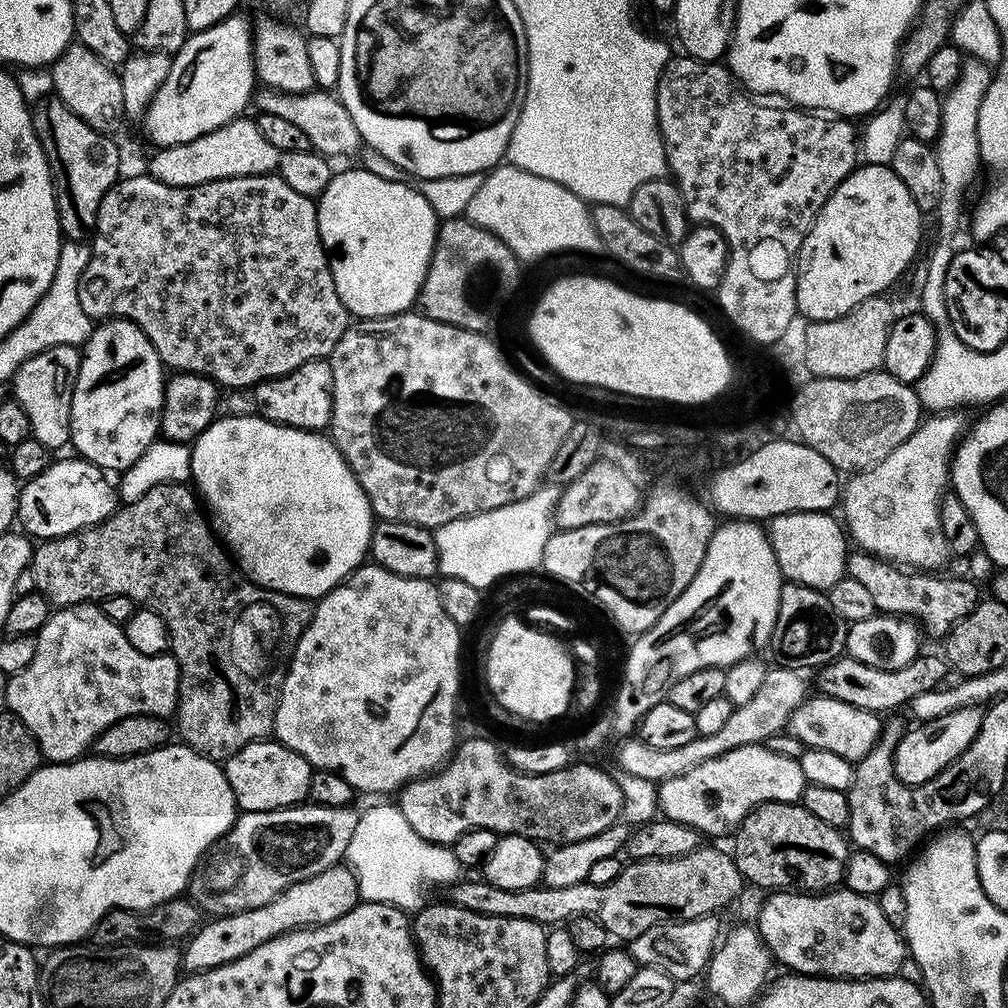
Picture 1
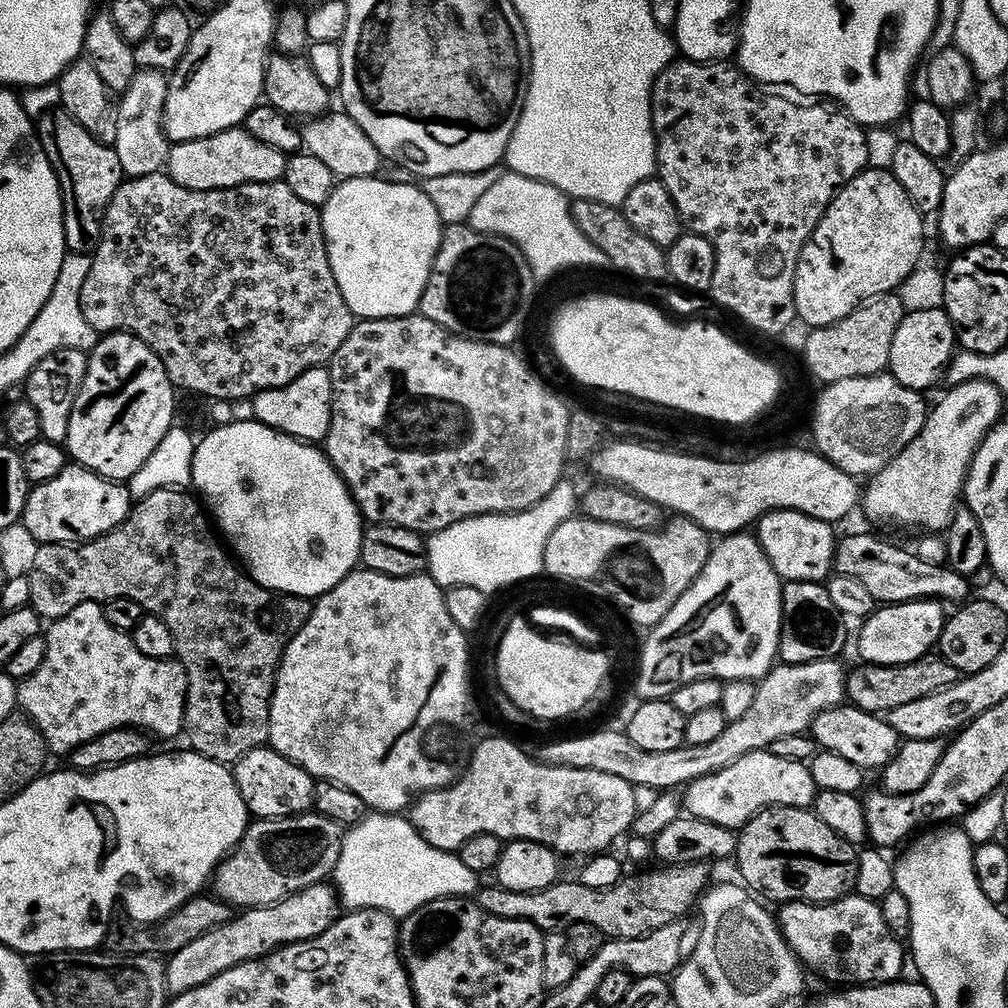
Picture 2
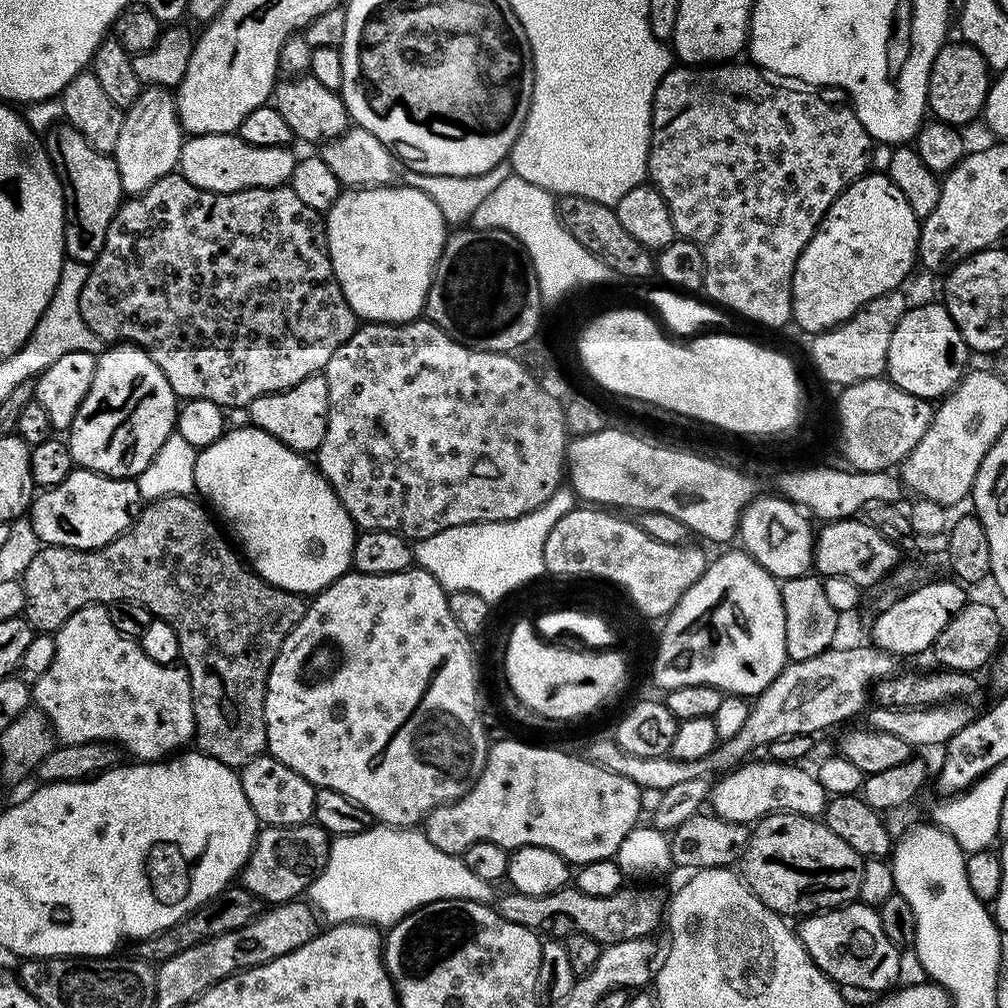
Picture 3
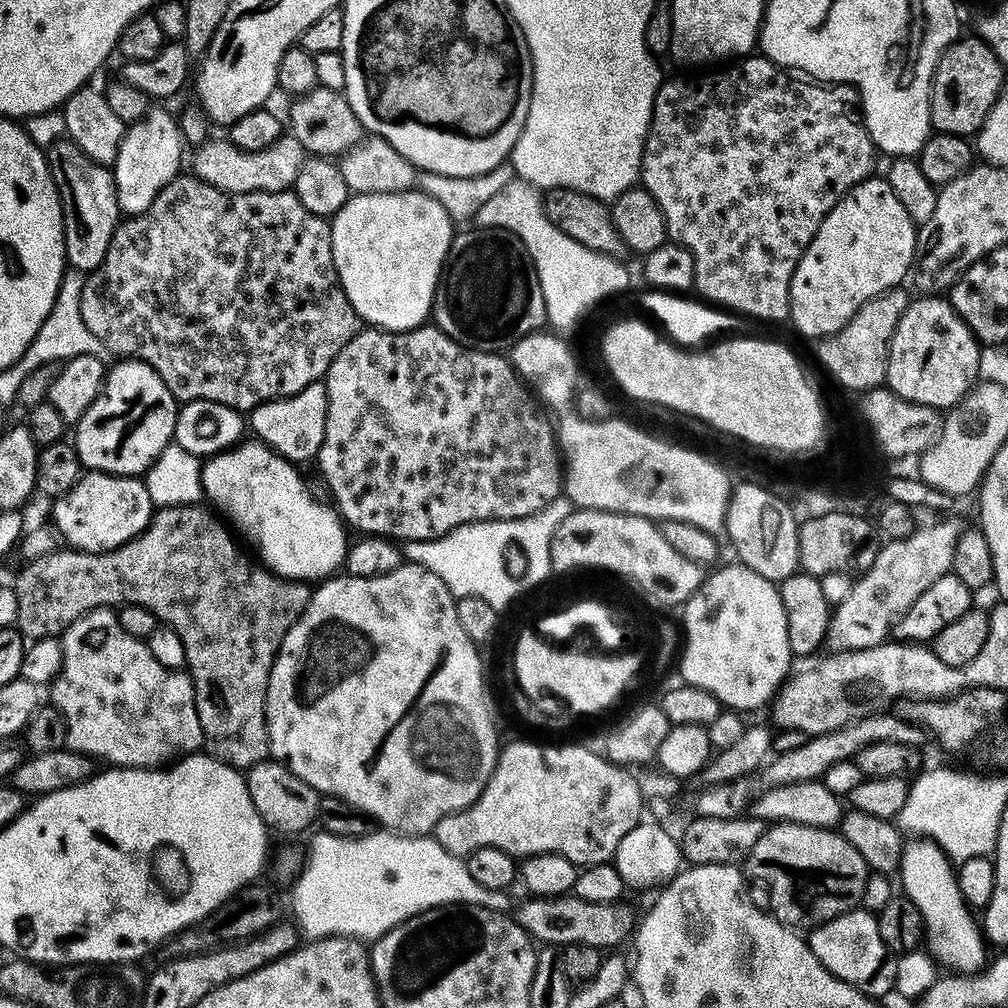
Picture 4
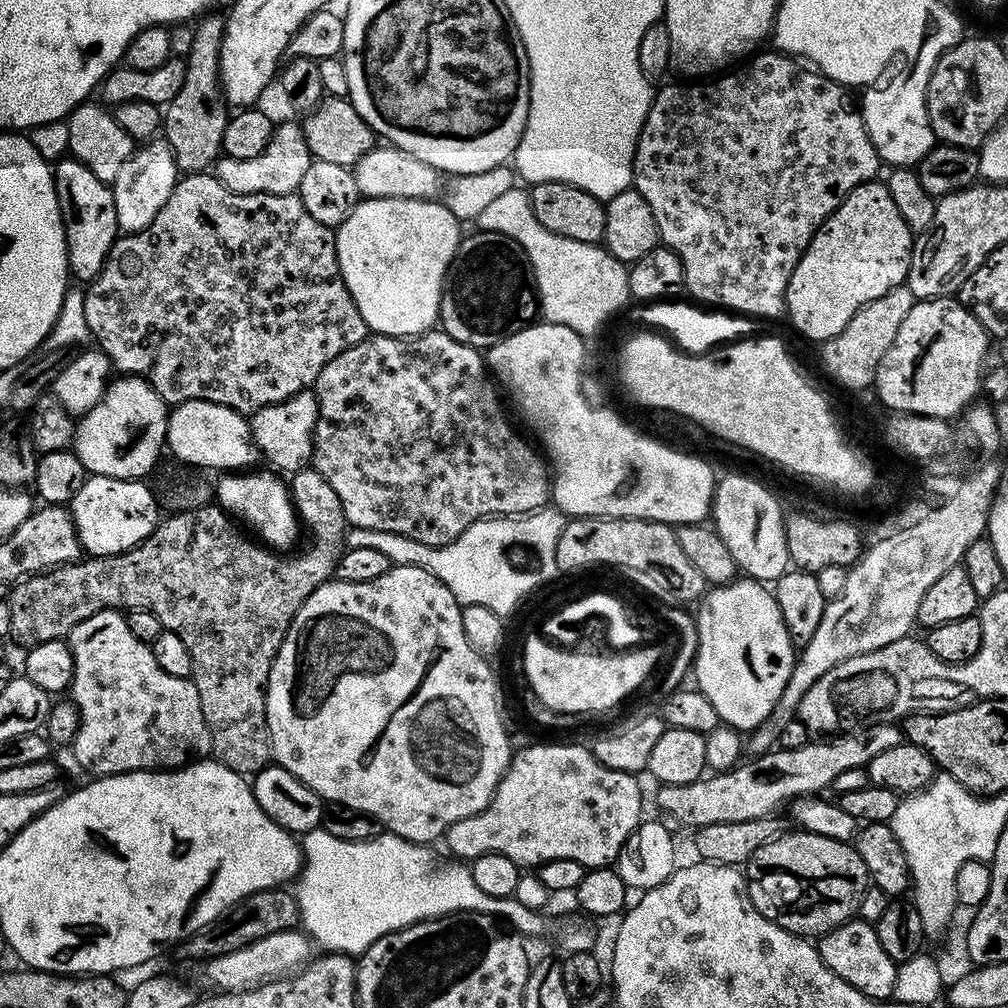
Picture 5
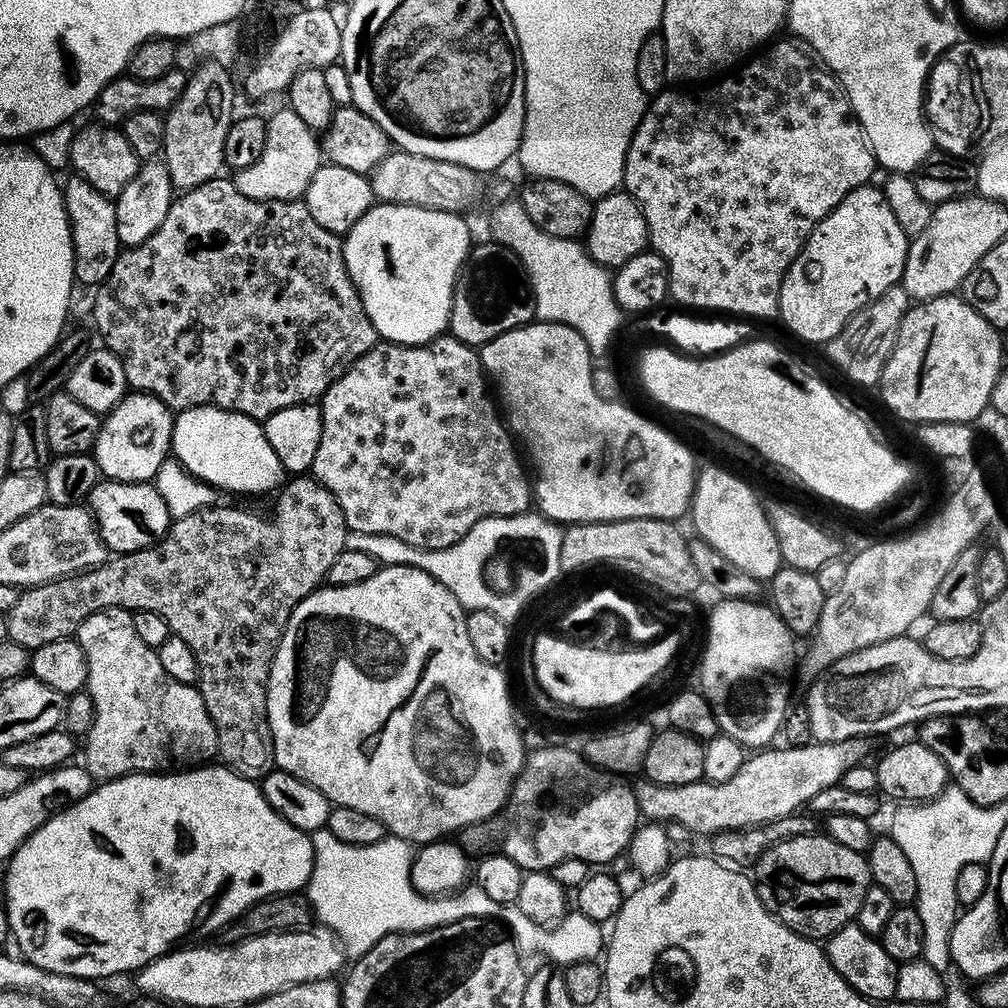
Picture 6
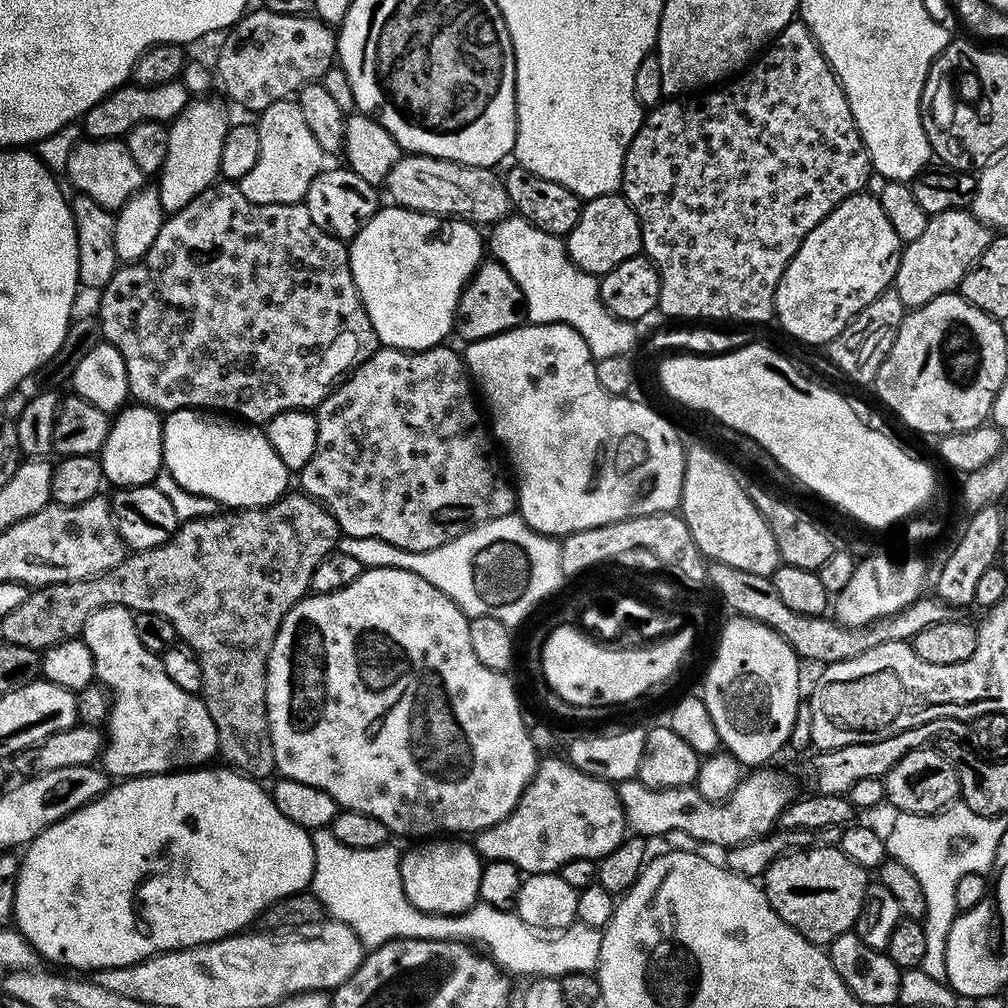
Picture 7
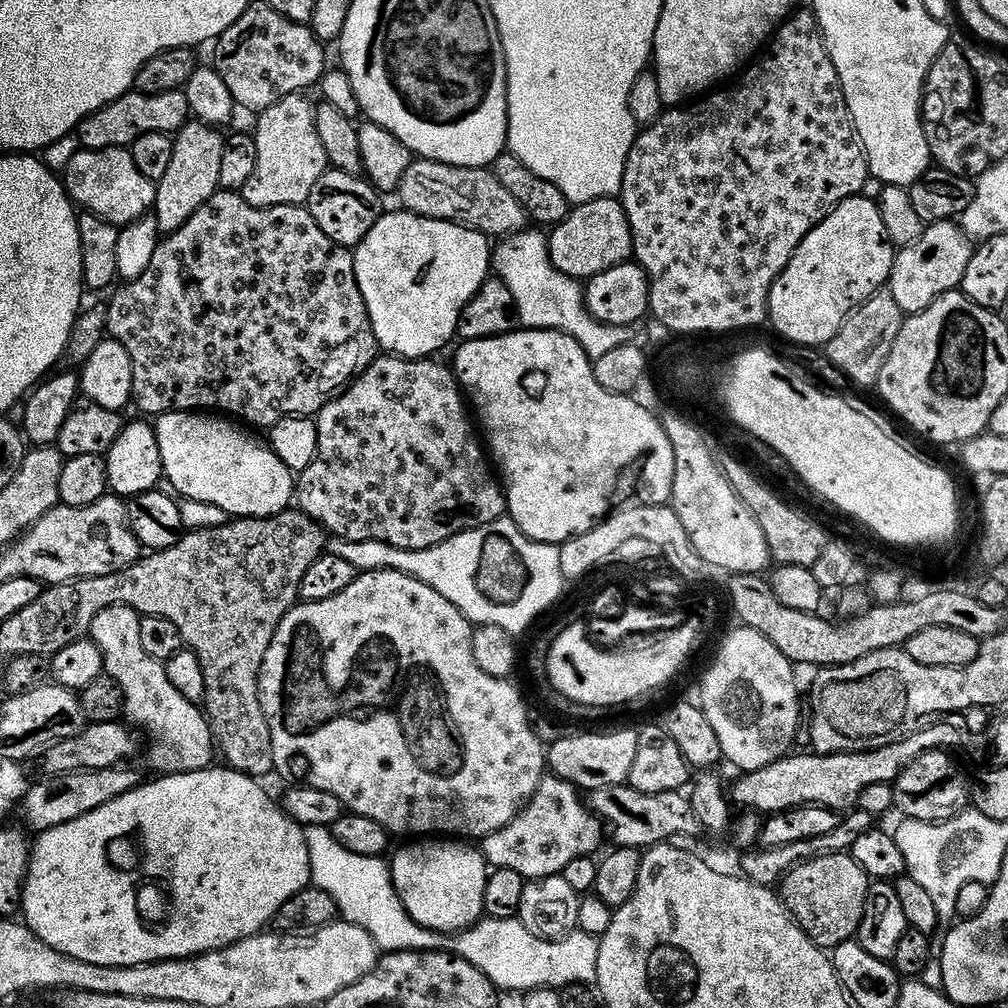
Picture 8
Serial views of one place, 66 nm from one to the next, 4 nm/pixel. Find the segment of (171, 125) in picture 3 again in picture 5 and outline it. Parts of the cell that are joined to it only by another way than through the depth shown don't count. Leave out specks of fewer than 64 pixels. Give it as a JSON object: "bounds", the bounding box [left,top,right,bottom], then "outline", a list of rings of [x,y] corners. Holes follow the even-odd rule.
{"bounds":[110,138,178,233],"outline":[[[153,138],[141,143],[132,153],[132,157],[118,170],[118,178],[110,186],[114,194],[114,210],[118,218],[121,233],[141,232],[158,218],[158,210],[166,206],[166,198],[174,190],[178,179],[176,159],[172,148],[164,138]]]}

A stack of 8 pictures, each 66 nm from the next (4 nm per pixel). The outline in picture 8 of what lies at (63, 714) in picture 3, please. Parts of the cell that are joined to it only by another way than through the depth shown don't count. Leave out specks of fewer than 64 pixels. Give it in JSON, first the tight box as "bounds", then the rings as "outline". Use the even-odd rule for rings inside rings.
{"bounds":[90,604,214,773],"outline":[[[121,604],[106,606],[92,616],[90,638],[98,650],[102,650],[106,675],[123,688],[123,715],[129,716],[127,719],[137,729],[144,728],[143,735],[152,739],[148,748],[148,764],[153,773],[193,772],[209,767],[213,763],[212,752],[214,756],[212,725],[201,705],[190,702],[190,698],[182,698],[181,692],[170,683],[170,678],[166,678],[163,663],[146,654],[138,634],[140,617],[133,608]]]}

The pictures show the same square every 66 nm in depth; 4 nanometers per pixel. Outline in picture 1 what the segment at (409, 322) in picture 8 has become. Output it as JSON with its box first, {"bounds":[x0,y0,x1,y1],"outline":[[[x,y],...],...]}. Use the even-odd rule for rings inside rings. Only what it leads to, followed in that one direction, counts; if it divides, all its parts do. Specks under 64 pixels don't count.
{"bounds":[316,166,438,318],"outline":[[[363,166],[349,172],[337,171],[326,190],[318,198],[316,206],[318,230],[328,251],[330,270],[334,274],[334,286],[338,286],[338,298],[356,318],[379,318],[407,312],[417,303],[420,287],[436,245],[438,217],[418,194],[415,187],[398,182],[386,182],[378,174],[370,174]]]}

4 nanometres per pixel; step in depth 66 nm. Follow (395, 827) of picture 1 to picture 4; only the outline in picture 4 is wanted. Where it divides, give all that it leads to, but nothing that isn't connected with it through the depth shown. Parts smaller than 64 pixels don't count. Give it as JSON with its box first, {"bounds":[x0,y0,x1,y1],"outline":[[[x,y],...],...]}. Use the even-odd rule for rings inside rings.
{"bounds":[290,830,514,942],"outline":[[[323,830],[317,831],[317,836],[313,838],[312,845],[307,845],[306,859],[304,867],[300,870],[300,875],[296,877],[292,888],[292,904],[290,900],[290,912],[294,917],[295,923],[298,925],[299,931],[304,932],[309,941],[324,940],[328,936],[354,936],[361,942],[375,942],[381,936],[385,936],[396,924],[401,924],[404,920],[409,920],[412,916],[417,916],[419,912],[425,912],[428,908],[438,908],[441,904],[477,904],[478,906],[486,906],[487,908],[499,908],[508,910],[513,907],[514,900],[508,897],[507,891],[495,892],[494,890],[486,890],[486,886],[480,886],[478,882],[474,882],[468,873],[467,863],[461,857],[450,854],[446,850],[442,850],[442,846],[431,835],[427,836],[406,836],[391,830],[373,830],[367,836],[362,836],[358,840],[347,840],[341,836],[335,836]]]}

